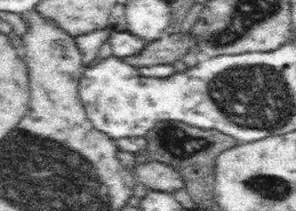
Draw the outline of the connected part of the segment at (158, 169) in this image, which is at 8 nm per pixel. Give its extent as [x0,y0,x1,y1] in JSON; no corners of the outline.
[130,160,186,194]

